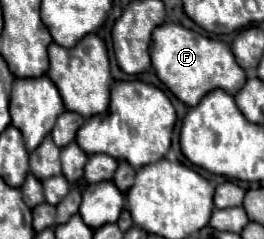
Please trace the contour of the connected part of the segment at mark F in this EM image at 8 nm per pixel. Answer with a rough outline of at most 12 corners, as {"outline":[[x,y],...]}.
{"outline":[[174,22],[152,32],[158,78],[186,106],[246,72],[228,44]]}

